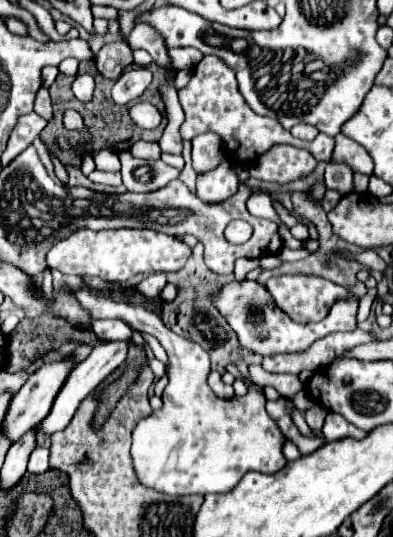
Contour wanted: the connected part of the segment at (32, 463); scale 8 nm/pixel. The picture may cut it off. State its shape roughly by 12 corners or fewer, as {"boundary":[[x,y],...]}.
{"boundary":[[36,447],[28,461],[28,473],[48,471],[48,449]]}

